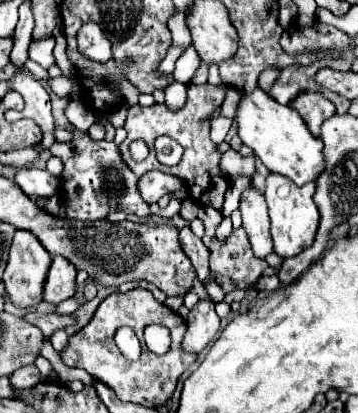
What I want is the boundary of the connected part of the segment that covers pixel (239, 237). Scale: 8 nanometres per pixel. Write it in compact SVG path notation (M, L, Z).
M244 227L234 229L226 241L218 241L216 237L210 239L208 249L212 281L216 281L224 293L256 283L264 269L268 269L266 259L258 259L252 253Z

